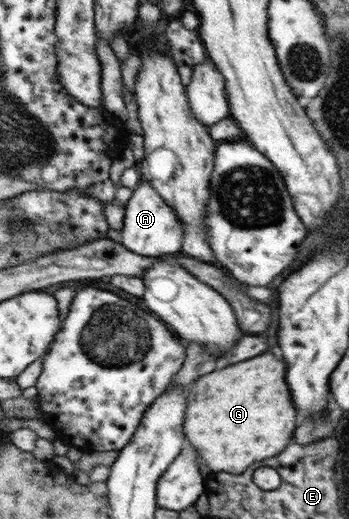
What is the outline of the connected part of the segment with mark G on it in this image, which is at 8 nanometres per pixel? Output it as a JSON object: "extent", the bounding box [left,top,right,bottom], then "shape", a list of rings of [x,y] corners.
{"extent":[188,353,296,474],"shape":[[[262,353],[254,359],[230,365],[222,371],[212,371],[200,377],[188,393],[188,439],[198,449],[204,463],[212,472],[240,474],[254,461],[276,457],[290,441],[296,429],[296,407],[286,385],[286,363],[272,353]]]}

